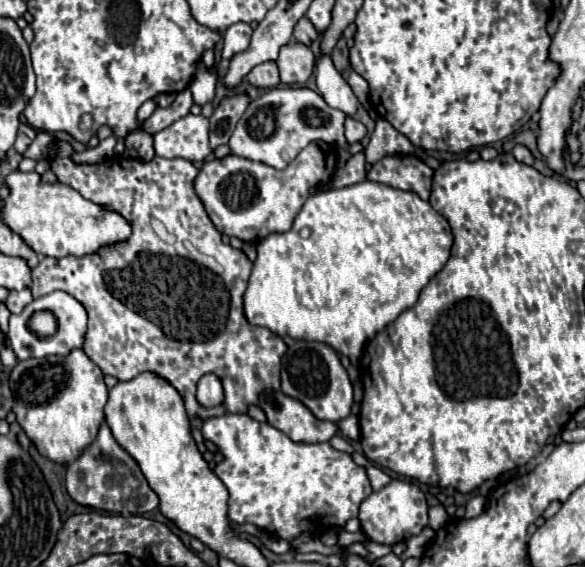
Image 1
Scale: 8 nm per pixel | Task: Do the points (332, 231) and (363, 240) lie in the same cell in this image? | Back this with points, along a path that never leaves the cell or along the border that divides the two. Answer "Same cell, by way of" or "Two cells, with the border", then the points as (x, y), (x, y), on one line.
Same cell, by way of (346, 236)

